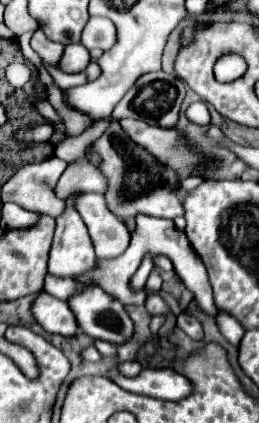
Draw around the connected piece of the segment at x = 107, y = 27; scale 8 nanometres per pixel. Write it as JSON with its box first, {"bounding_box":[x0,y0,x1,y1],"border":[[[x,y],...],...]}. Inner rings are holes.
{"bounding_box":[82,18,116,50],"border":[[[90,18],[82,32],[82,44],[86,48],[110,50],[114,40],[116,40],[116,28],[108,18]]]}

